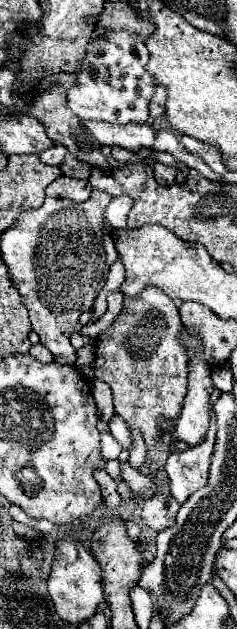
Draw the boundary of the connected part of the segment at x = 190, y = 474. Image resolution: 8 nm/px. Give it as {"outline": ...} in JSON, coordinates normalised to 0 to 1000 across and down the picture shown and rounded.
{"outline":[[[903,614],[886,626],[886,687],[869,690],[869,700],[768,722],[717,722],[700,734],[700,750],[717,757],[717,776],[726,789],[776,801],[776,795],[819,782],[869,773],[878,766],[878,747],[886,747],[886,725],[911,700],[911,671],[903,671],[903,639],[928,633],[928,620]]]}

